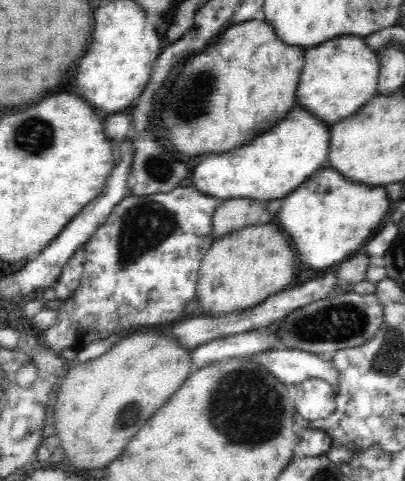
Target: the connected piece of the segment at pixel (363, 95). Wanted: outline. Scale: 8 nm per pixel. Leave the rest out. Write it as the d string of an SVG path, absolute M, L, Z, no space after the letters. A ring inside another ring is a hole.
M333 36L319 46L311 46L306 50L304 59L296 104L312 112L324 123L332 125L355 114L373 95L378 94L379 58L361 36Z

